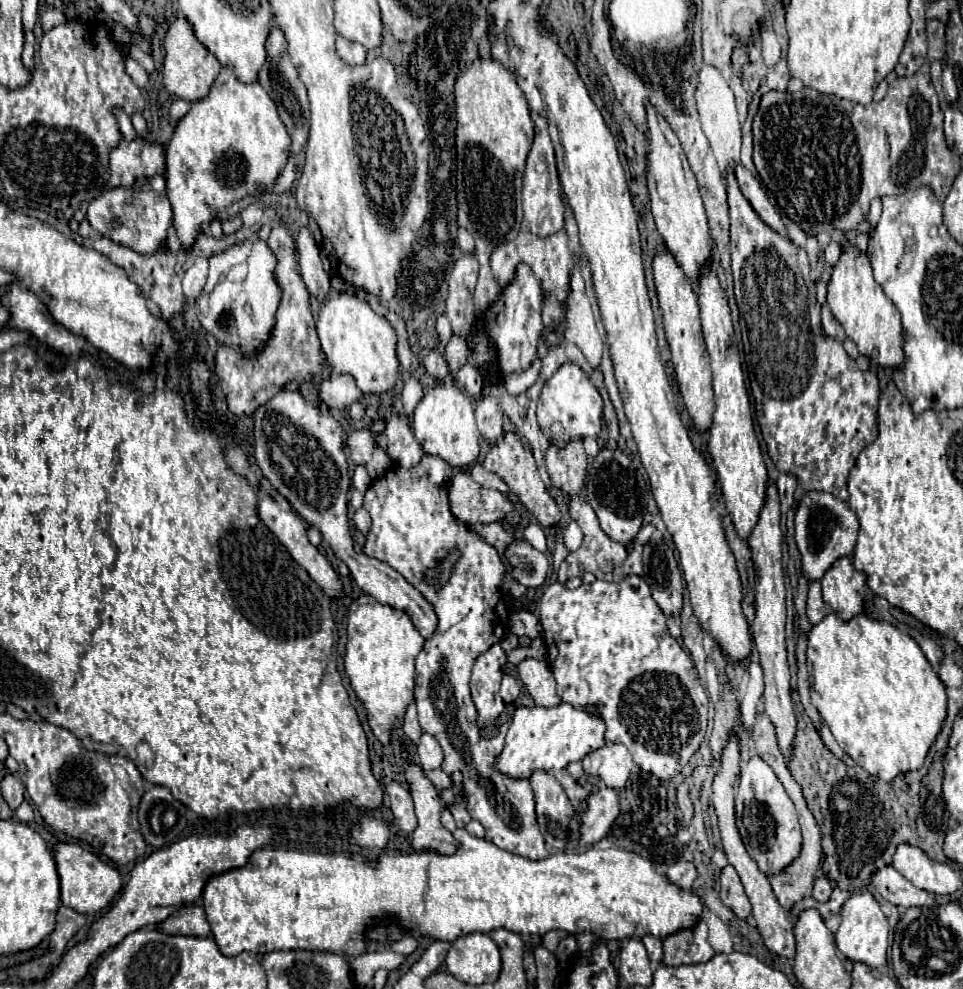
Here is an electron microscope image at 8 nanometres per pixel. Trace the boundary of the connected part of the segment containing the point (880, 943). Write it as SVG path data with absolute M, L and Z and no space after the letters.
M860 891L852 893L846 903L842 905L842 921L836 933L836 945L842 951L844 957L852 961L862 961L868 963L870 967L882 967L886 965L886 949L888 949L888 919L880 911L878 901L874 899L872 893Z

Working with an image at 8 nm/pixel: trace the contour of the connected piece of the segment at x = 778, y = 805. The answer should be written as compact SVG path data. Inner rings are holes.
M758 755L750 757L740 773L740 785L736 791L736 825L744 845L748 847L748 853L756 859L760 871L766 875L776 875L776 871L792 863L792 859L796 859L796 851L800 851L802 835L796 807L774 775L772 767Z

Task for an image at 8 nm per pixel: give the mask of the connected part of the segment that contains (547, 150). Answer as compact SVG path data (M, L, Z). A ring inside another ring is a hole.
M532 113L532 121L536 123L534 129L534 143L526 159L526 171L524 171L524 185L522 185L522 205L524 205L524 221L530 225L530 231L538 237L548 237L562 229L564 223L564 203L562 203L562 191L560 181L556 173L556 159L554 159L554 147L548 137L548 121L540 117L538 113Z

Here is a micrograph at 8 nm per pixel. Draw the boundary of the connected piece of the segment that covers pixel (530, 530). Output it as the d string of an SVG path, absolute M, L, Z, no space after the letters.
M528 523L526 527L524 527L524 537L538 549L538 551L548 551L546 549L546 537L544 537L544 531L542 531L542 527L538 525L538 523Z

